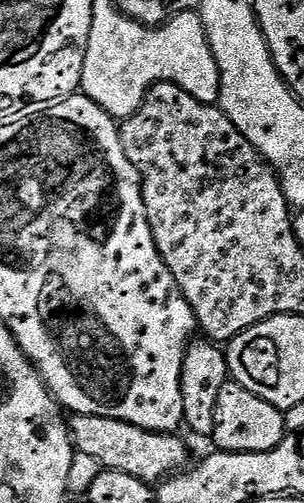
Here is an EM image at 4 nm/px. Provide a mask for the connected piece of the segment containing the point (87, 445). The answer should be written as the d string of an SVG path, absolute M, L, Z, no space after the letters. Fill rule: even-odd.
M90 414L72 415L68 423L69 435L73 437L74 451L84 452L86 456L99 460L104 469L127 472L127 476L135 476L135 480L143 480L150 484L160 483L178 473L189 458L188 452L185 451L184 440L177 438L181 436L176 433L164 434L154 430L144 430L118 418Z

